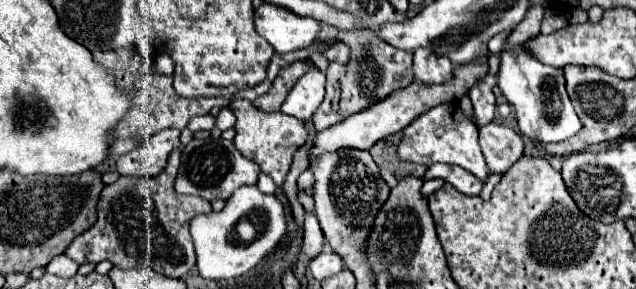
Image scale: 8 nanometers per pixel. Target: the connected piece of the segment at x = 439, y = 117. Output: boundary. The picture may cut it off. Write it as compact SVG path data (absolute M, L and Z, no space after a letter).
M444 103L438 107L432 107L426 115L418 117L414 123L410 123L402 131L402 143L398 145L398 155L404 161L420 163L420 165L434 165L434 163L452 163L460 165L462 169L470 171L474 177L478 177L482 183L488 181L490 169L486 165L486 159L482 155L482 149L478 145L478 129L474 123L470 123L460 107L456 103Z

